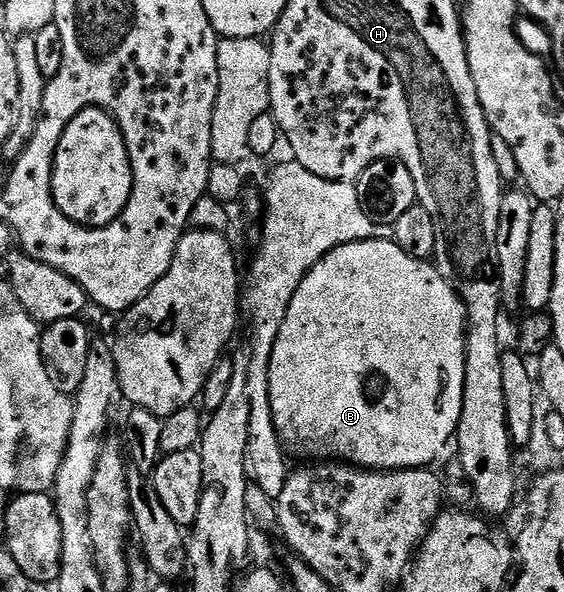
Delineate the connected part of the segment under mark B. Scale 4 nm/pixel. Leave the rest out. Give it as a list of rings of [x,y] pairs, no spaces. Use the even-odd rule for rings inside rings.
[[[363,239],[360,243],[344,243],[342,247],[336,247],[334,251],[319,260],[305,275],[305,279],[299,285],[295,297],[291,297],[291,305],[287,309],[287,317],[283,317],[283,325],[279,329],[279,337],[275,341],[275,349],[271,353],[271,411],[275,421],[275,429],[279,433],[282,444],[286,448],[298,447],[301,451],[313,451],[313,459],[317,461],[340,461],[355,467],[364,467],[375,471],[402,471],[405,467],[423,467],[428,468],[445,451],[445,446],[450,446],[451,440],[456,436],[457,426],[460,423],[460,413],[463,409],[464,393],[464,363],[462,344],[466,342],[467,319],[463,314],[462,304],[459,302],[459,295],[452,287],[450,280],[445,279],[437,271],[432,262],[424,259],[416,259],[414,255],[408,255],[399,244],[392,239]]]

